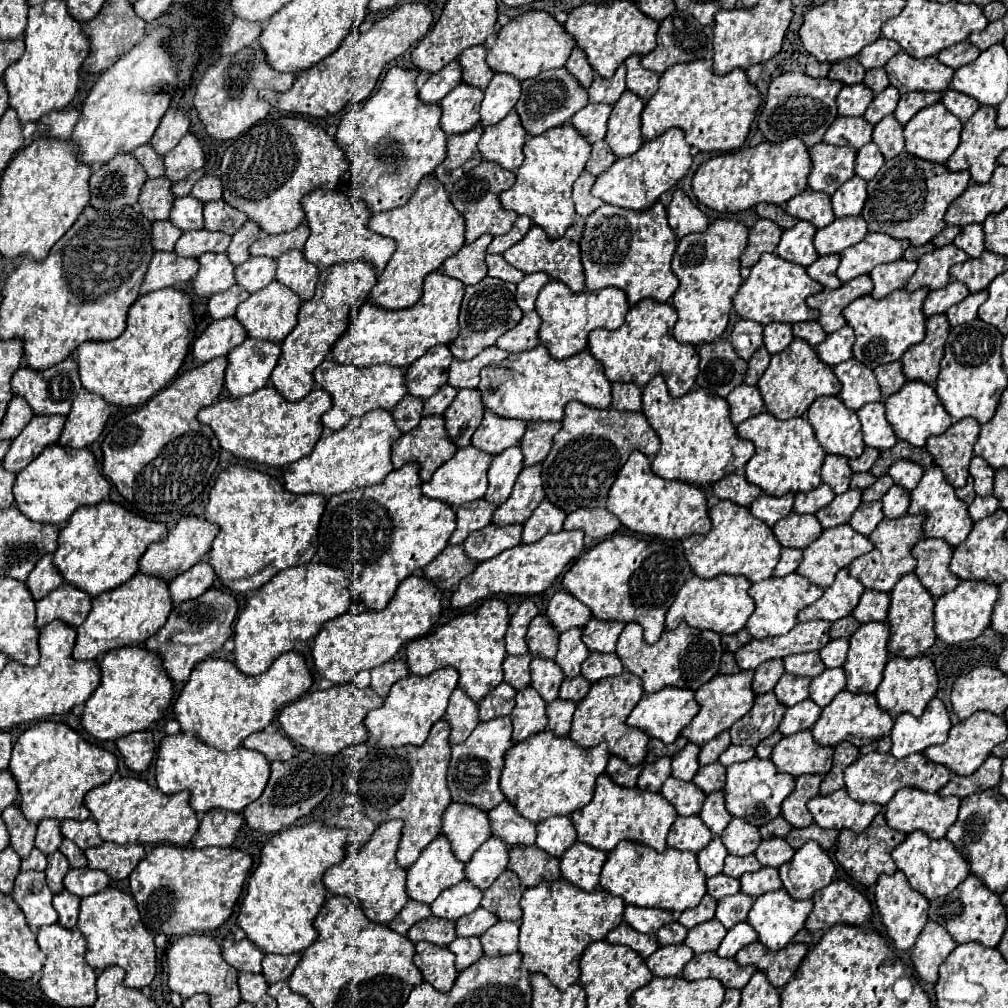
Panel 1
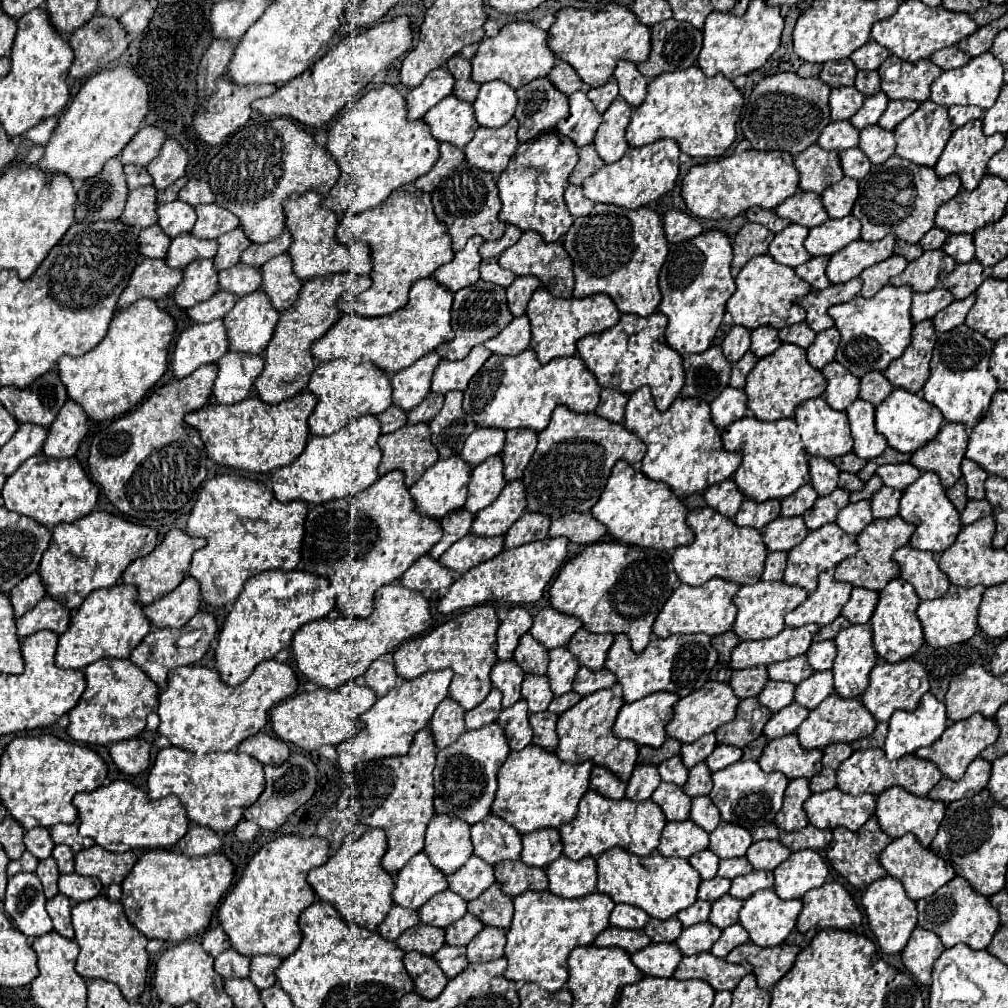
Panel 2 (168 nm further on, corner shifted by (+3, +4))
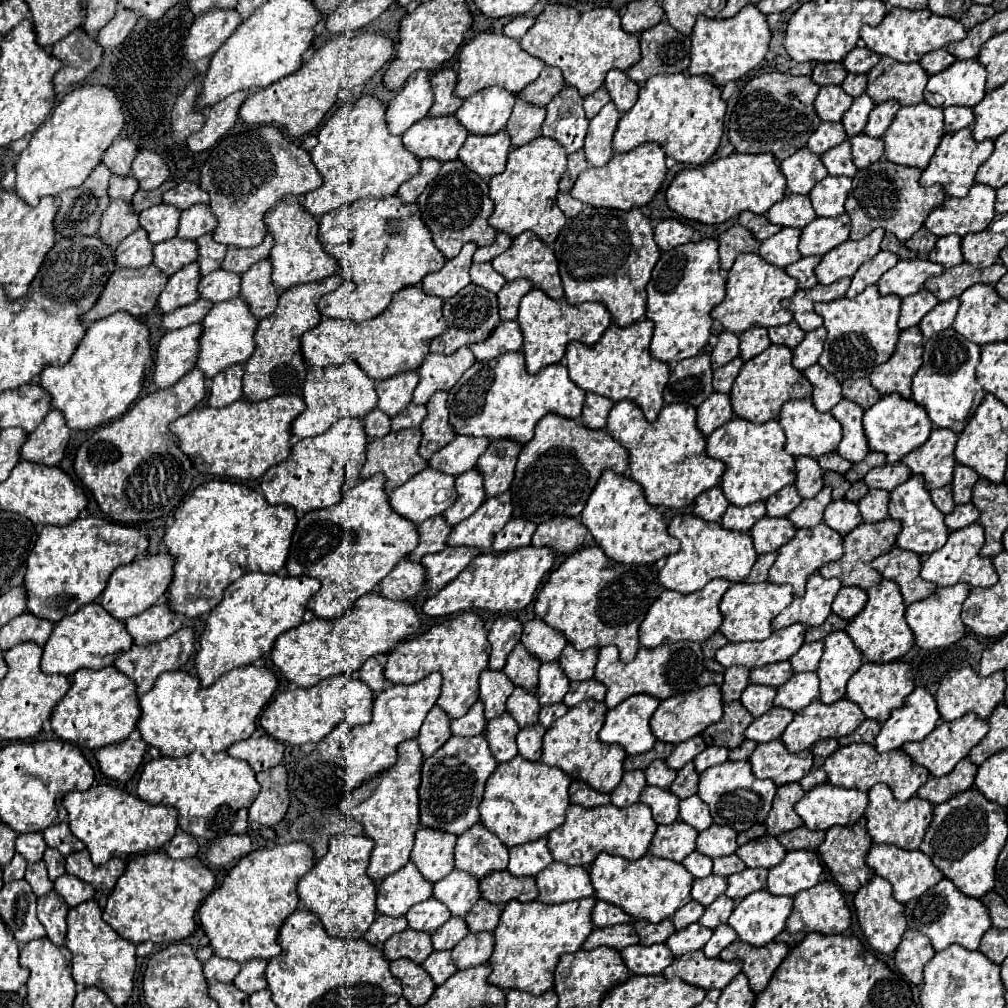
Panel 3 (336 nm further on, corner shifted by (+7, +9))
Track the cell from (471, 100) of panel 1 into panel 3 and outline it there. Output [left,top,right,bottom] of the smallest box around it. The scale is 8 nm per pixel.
[403,116,467,162]

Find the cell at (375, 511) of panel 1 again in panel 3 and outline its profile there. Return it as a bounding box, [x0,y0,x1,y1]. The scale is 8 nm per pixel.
[287,474,419,620]

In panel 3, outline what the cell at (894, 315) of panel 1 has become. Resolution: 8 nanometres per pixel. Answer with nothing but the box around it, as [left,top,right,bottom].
[815,286,901,382]

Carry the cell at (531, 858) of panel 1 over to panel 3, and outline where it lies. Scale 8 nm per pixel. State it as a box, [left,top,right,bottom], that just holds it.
[481,870,539,904]

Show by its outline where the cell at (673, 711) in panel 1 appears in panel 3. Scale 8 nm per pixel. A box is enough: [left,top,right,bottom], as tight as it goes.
[599,694,659,754]

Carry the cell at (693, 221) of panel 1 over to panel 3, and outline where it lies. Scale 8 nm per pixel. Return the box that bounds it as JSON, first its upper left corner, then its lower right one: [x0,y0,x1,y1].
[655,218,693,250]

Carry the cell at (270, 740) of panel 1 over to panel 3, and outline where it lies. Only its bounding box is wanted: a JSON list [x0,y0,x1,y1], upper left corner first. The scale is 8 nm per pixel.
[227,736,283,772]

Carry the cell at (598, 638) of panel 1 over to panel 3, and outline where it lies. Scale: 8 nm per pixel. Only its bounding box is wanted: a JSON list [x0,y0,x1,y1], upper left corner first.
[559,642,599,680]

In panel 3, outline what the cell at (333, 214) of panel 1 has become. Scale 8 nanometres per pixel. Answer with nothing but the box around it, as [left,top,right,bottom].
[265,196,339,290]

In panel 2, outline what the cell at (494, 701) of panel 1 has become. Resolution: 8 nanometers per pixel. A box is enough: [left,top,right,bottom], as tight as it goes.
[465,689,501,731]

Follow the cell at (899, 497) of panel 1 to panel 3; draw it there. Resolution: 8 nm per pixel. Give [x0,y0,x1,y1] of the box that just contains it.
[859,490,889,522]

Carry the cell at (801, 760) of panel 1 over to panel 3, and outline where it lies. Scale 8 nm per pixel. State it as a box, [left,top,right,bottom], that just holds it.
[749,740,813,786]

